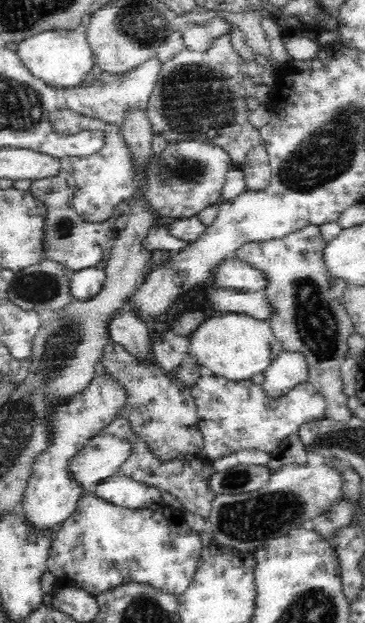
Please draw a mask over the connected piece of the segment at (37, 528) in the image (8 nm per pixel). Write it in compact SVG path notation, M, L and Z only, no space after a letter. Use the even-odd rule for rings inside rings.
M102 363L96 366L96 376L90 386L76 398L72 398L66 406L60 407L52 416L55 420L55 434L52 444L46 452L39 456L35 465L34 475L28 480L28 486L21 502L21 512L28 527L36 533L56 531L76 511L83 488L71 479L67 469L67 460L80 450L94 437L93 434L105 424L108 424L114 415L117 415L125 394L121 387L104 372Z

